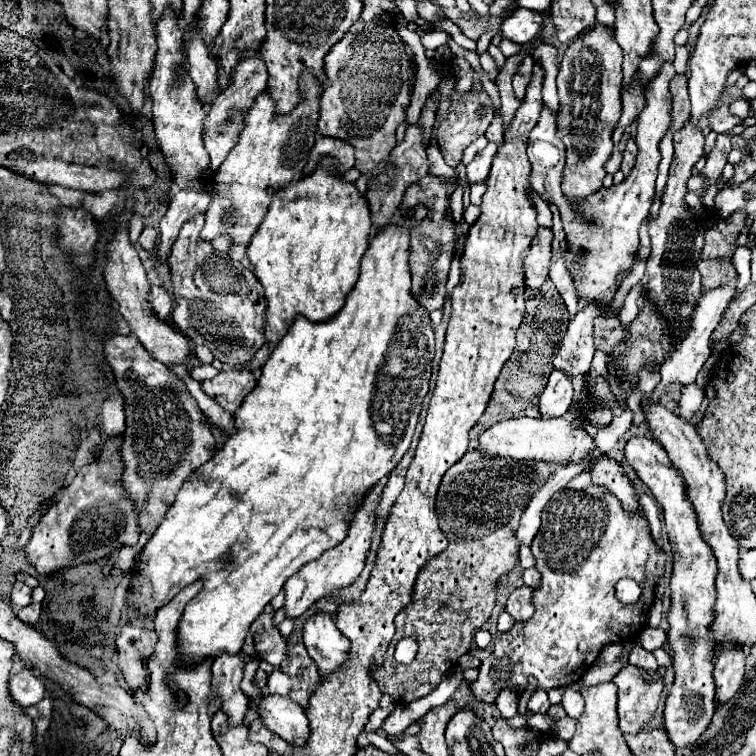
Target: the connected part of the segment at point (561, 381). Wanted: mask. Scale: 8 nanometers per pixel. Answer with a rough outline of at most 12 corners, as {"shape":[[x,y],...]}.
{"shape":[[552,371],[540,415],[562,417],[574,399],[572,379]]}

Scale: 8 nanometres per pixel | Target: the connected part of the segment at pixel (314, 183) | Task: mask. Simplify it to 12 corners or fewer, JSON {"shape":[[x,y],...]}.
{"shape":[[322,163],[272,197],[248,247],[264,345],[332,319],[370,209]]}

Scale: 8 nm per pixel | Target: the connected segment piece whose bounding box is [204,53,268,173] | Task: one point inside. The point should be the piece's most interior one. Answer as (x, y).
(222, 126)

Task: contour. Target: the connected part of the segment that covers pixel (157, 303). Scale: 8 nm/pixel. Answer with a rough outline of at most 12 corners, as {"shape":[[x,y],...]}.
{"shape":[[150,287],[148,301],[160,319],[172,311],[166,289]]}

